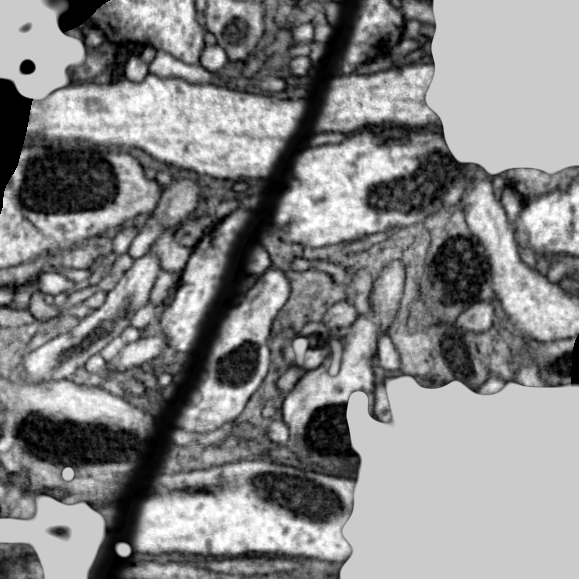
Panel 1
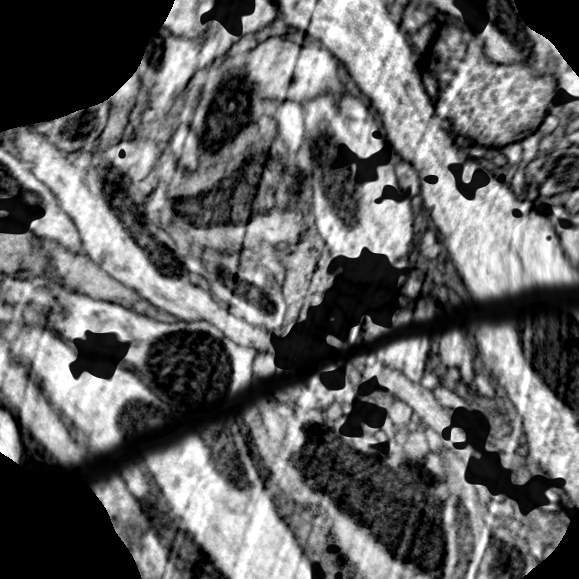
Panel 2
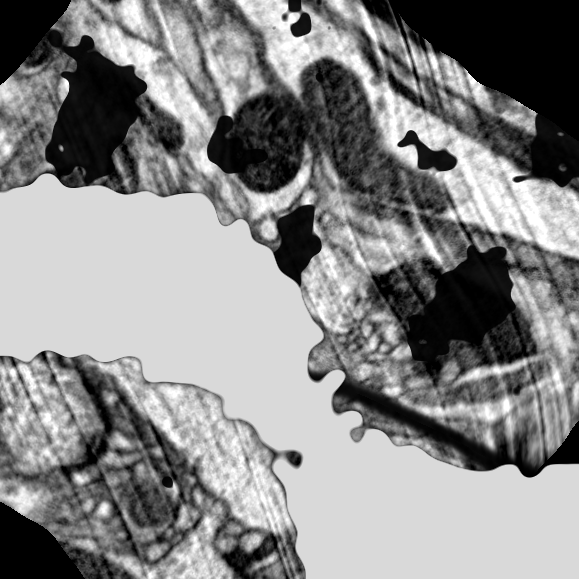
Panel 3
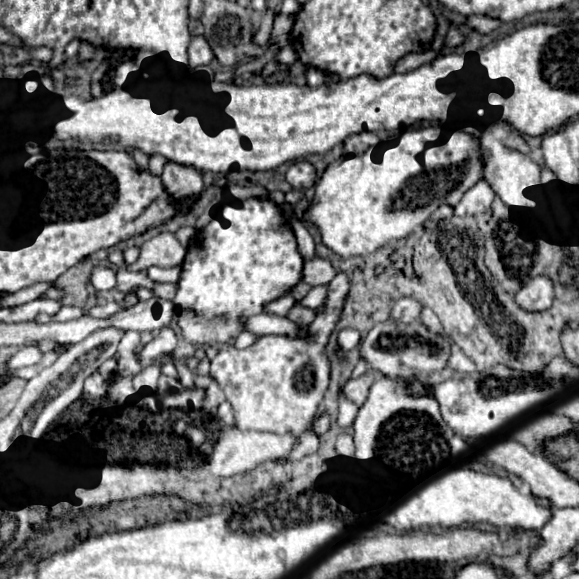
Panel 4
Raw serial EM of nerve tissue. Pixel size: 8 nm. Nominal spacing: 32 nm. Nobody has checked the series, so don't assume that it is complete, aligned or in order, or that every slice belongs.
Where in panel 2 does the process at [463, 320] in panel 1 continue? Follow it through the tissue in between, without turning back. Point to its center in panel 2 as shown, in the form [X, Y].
[184, 145]

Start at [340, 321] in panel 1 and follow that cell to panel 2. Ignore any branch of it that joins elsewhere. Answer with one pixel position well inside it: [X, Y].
[274, 266]

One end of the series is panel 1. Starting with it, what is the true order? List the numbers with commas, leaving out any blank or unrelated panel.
1, 4, 3, 2

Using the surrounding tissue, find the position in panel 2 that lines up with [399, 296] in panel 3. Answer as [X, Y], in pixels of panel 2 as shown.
[332, 453]

